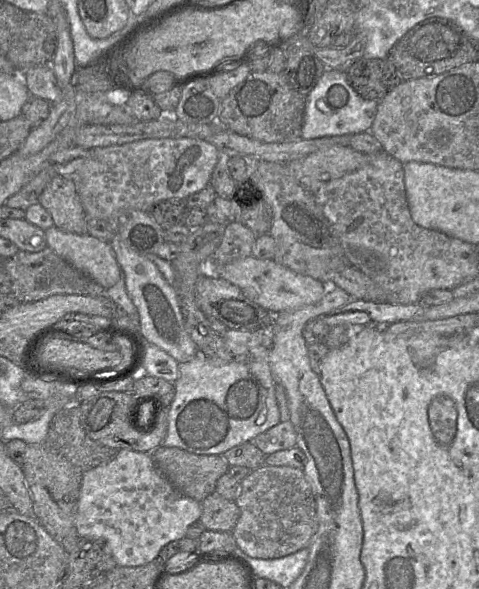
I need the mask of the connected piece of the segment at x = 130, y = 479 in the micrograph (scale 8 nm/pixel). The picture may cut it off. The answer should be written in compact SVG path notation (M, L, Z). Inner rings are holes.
M119 449L116 457L106 464L97 466L82 474L82 484L78 500L78 508L75 519L75 526L82 539L103 540L110 548L112 556L118 566L136 567L151 562L156 562L160 550L168 543L186 536L189 526L199 521L202 513L201 502L185 496L168 481L162 471L156 465L151 453L137 452L134 450Z

